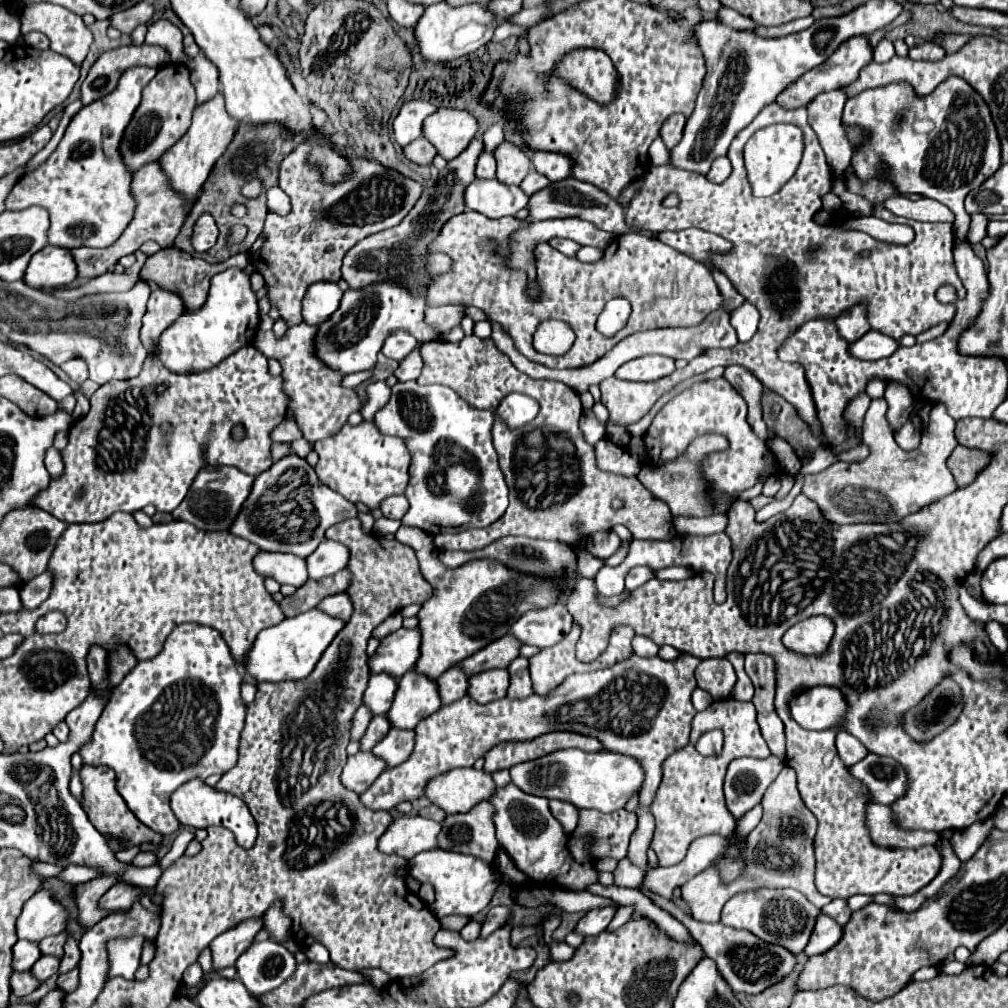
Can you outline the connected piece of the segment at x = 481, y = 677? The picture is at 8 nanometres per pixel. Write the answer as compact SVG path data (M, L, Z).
M486 670L470 676L468 696L478 704L494 702L496 698L506 696L508 688L508 672L506 670Z

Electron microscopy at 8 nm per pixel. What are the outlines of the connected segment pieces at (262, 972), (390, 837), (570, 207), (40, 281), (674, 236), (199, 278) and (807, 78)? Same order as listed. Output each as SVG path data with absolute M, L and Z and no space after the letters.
M266 940L252 944L236 960L236 970L240 982L254 996L262 996L278 988L296 972L296 958L282 944Z
M404 814L394 818L394 824L390 824L388 832L380 836L378 850L384 854L396 854L404 856L404 860L410 860L418 852L436 848L436 836L440 832L440 824L422 816Z
M564 178L558 182L552 182L548 188L536 192L528 200L528 216L530 220L546 220L546 218L566 218L566 216L578 216L588 222L592 222L596 228L612 232L612 234L626 234L626 232L638 232L634 228L628 228L624 222L624 208L610 198L604 190L580 182L576 178Z
M44 246L36 252L26 268L24 282L36 290L50 290L68 286L76 278L76 264L70 250L58 246Z
M690 228L690 230L680 230L680 232L662 232L658 234L658 238L676 248L678 252L698 260L698 262L706 262L710 264L708 256L714 252L728 252L732 248L732 244L712 232L704 232L698 228Z
M164 248L164 250L160 250L160 252L156 252L156 254L152 254L152 256L148 256L148 260L146 260L146 264L144 264L144 266L142 266L142 270L140 270L140 278L142 278L142 280L146 280L146 282L154 282L156 286L160 286L160 288L164 288L164 290L170 290L170 292L176 292L176 294L178 294L178 296L180 296L180 298L184 300L184 306L186 306L186 310L190 310L190 312L192 312L192 310L198 310L198 308L200 308L200 306L204 304L204 300L206 300L206 294L208 294L208 286L210 286L210 278L212 278L214 274L218 274L218 272L222 272L223 270L226 270L231 267L236 267L239 269L246 268L246 266L250 262L250 256L248 256L249 257L248 259L247 255L248 254L246 253L237 254L233 257L230 257L228 260L224 262L218 264L208 264L208 262L204 262L204 260L200 260L200 258L194 258L194 256L190 256L190 254L186 254L186 252L182 252L182 250L176 250L176 248Z
M852 36L852 40L846 40L844 44L840 44L840 48L836 48L836 52L832 56L828 56L828 60L824 64L812 68L810 72L800 76L800 80L796 80L788 88L784 88L784 92L780 92L776 102L782 108L788 108L788 110L790 108L800 108L800 106L808 104L820 92L838 90L840 86L848 86L848 84L856 82L858 76L860 76L860 70L864 66L868 66L870 62L872 62L872 46L868 42L868 36Z

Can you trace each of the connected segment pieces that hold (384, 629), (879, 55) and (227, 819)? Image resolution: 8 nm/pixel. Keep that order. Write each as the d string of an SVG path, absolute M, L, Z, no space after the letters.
M396 612L396 614L388 616L388 618L374 630L374 636L376 636L376 638L384 638L384 636L392 634L394 630L398 630L400 626L402 626L402 616Z
M882 38L874 48L874 62L888 62L894 56L894 46L886 38Z
M190 780L188 784L182 784L170 800L172 812L176 814L176 818L180 820L180 824L184 826L192 826L192 828L208 828L208 826L224 826L228 830L234 832L236 842L242 848L252 848L256 842L256 822L250 814L250 810L246 808L246 804L236 798L230 796L230 792L224 790L216 790L214 786L208 786L202 780Z

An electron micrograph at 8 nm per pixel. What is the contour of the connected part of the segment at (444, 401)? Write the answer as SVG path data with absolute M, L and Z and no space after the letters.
M398 382L392 386L388 404L376 412L374 424L382 434L402 438L412 456L410 480L404 492L410 510L402 518L404 524L416 526L434 536L438 534L438 528L448 526L484 528L506 512L508 486L498 468L498 454L490 436L494 412L470 408L446 386Z

